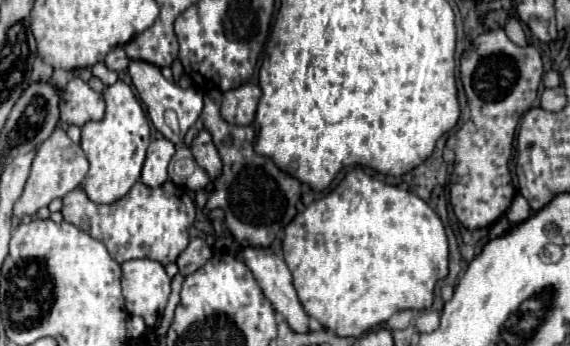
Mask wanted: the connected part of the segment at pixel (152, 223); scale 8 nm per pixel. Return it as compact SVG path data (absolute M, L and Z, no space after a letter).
M171 180L159 188L135 182L133 188L113 204L95 204L87 198L83 188L77 188L63 198L61 214L67 222L103 242L113 260L119 264L135 258L151 258L167 266L169 262L175 262L189 244L189 226L195 220L195 204L187 190L175 186Z

